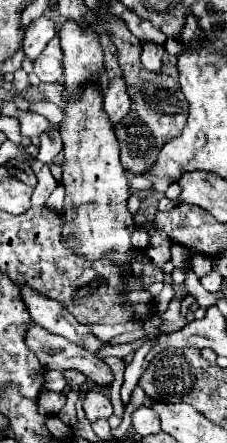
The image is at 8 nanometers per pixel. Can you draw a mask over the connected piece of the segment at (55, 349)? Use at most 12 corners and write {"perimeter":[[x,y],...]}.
{"perimeter":[[35,323],[27,345],[45,369],[77,369],[101,389],[113,383],[103,359]]}

